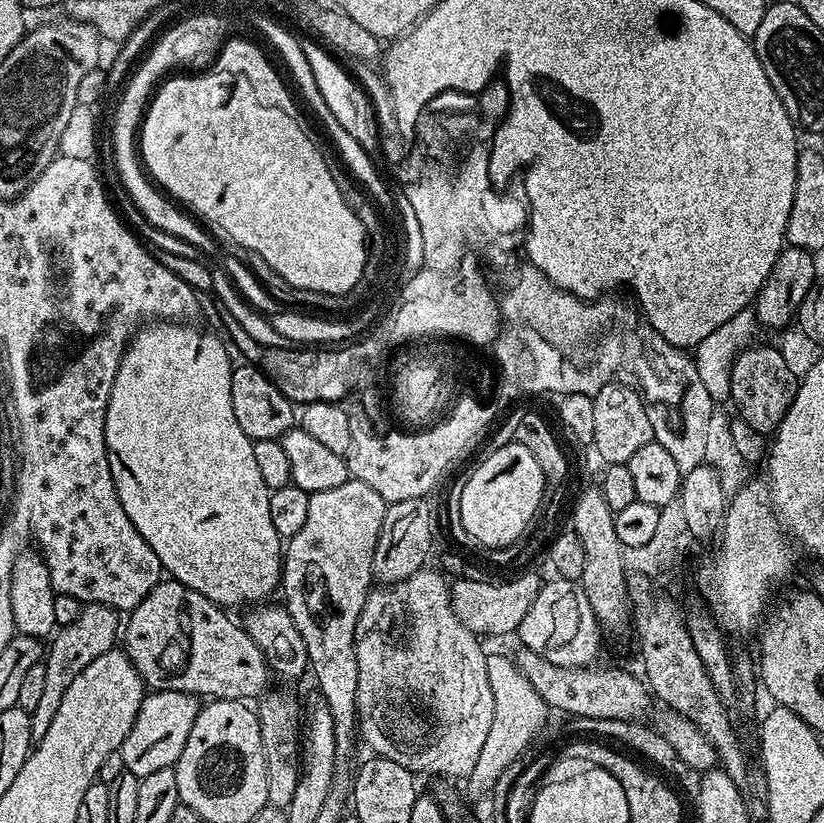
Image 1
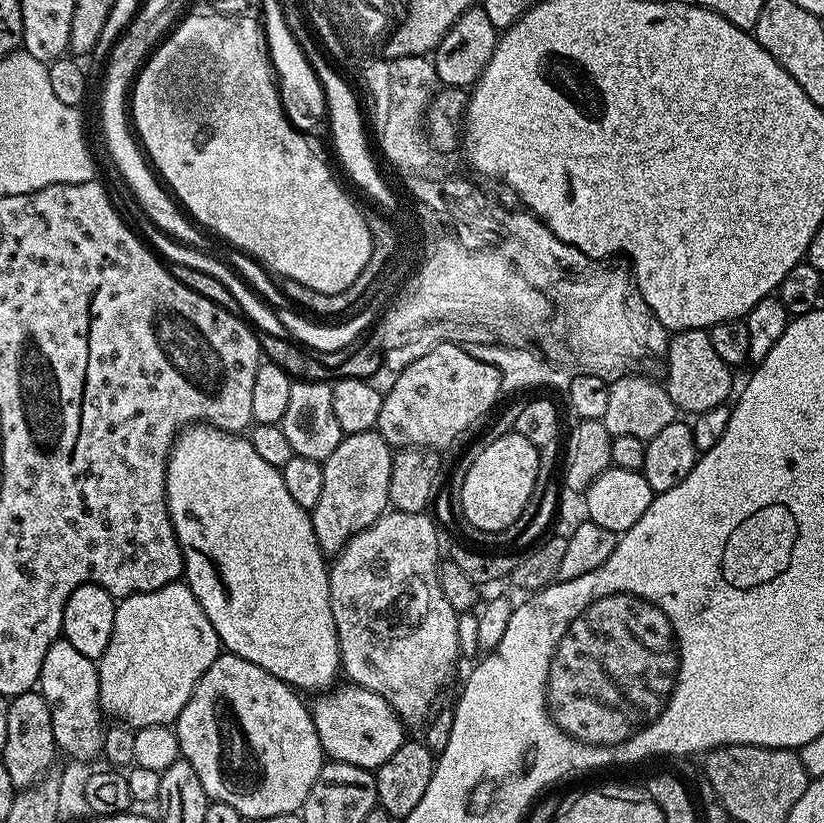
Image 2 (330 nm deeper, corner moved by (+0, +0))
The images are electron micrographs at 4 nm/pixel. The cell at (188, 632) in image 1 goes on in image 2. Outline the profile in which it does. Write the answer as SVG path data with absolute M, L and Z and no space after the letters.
M344 682L344 685L325 690L311 701L312 721L318 730L318 738L324 747L325 757L350 766L375 770L386 758L398 751L406 739L406 725L399 714L374 690L366 690L361 684Z

